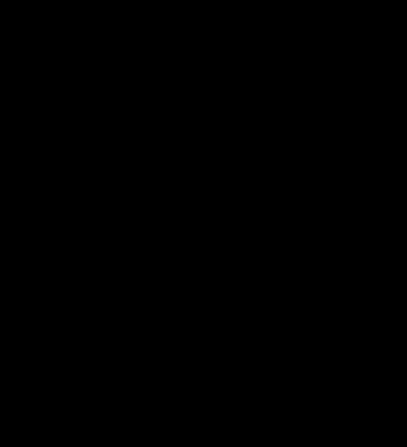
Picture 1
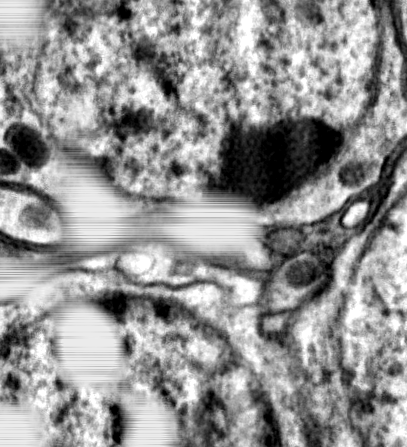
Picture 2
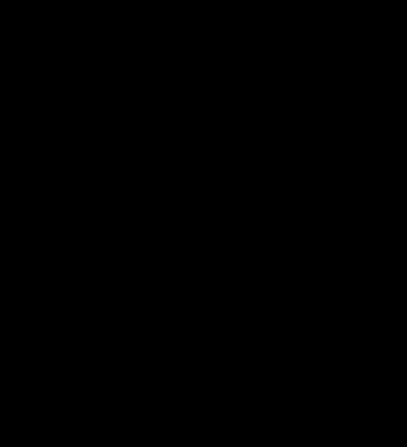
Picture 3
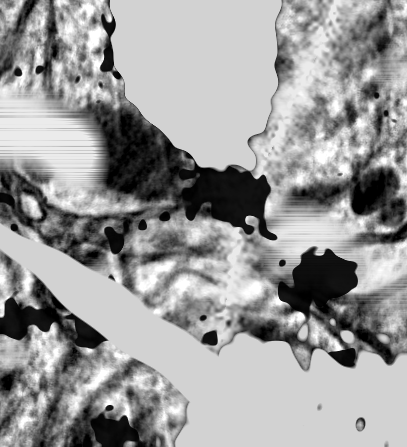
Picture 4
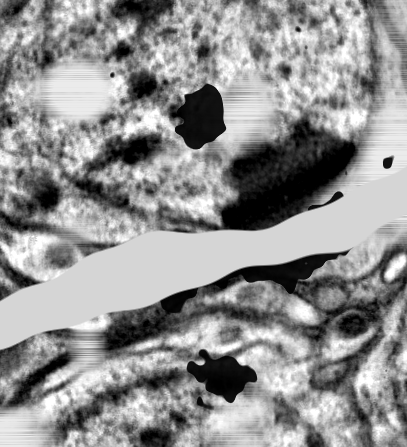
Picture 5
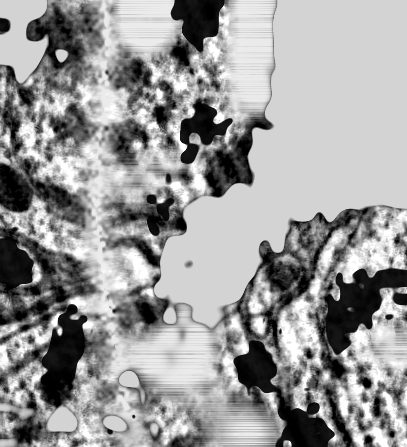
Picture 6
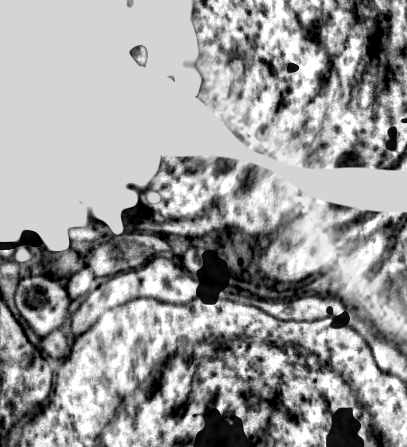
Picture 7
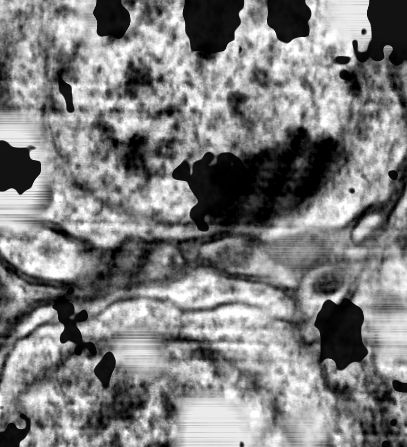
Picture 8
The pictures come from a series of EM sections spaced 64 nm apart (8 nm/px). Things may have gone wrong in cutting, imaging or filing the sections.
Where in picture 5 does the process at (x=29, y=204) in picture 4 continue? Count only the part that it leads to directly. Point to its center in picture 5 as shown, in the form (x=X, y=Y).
(x=398, y=266)

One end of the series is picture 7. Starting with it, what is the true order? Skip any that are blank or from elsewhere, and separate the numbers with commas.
7, 8, 5, 2, 4, 6

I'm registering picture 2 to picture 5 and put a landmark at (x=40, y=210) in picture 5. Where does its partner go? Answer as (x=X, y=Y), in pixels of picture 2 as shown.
(x=24, y=168)

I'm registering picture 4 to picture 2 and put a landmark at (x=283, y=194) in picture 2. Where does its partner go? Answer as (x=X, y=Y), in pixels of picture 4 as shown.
(x=113, y=186)

